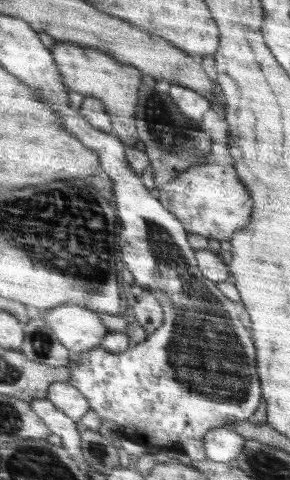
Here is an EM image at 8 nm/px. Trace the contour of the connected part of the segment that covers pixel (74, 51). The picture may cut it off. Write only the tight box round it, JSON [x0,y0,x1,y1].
[52,43,141,146]

